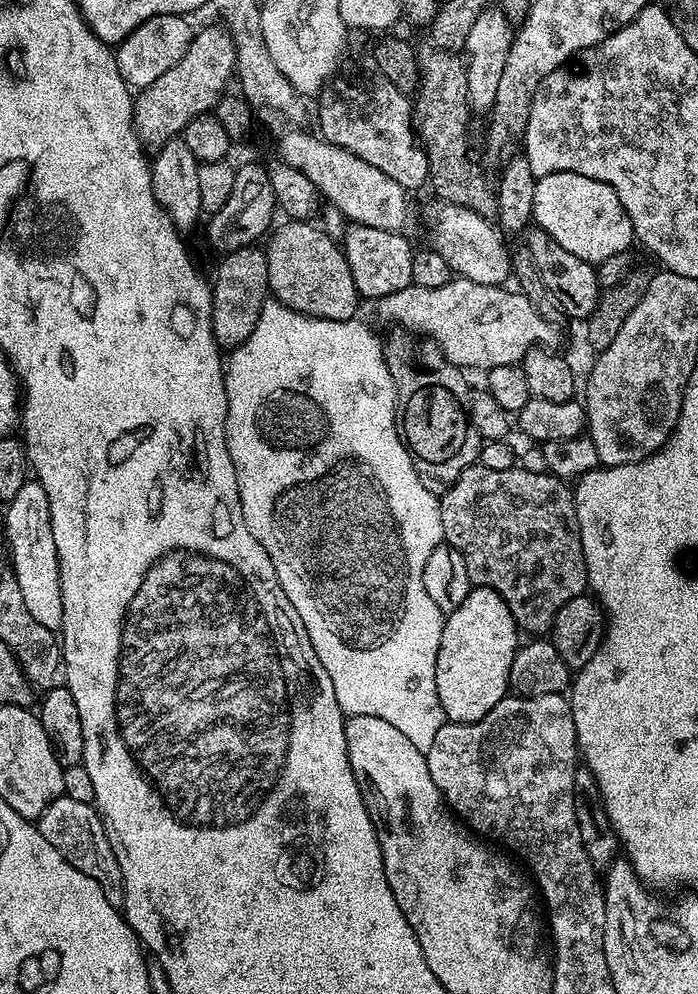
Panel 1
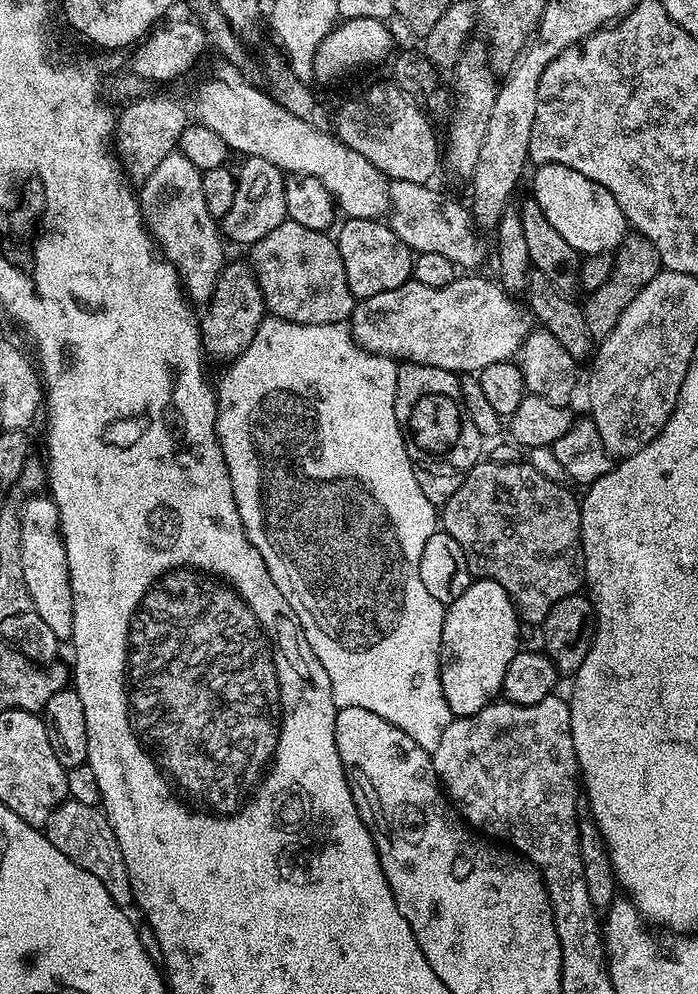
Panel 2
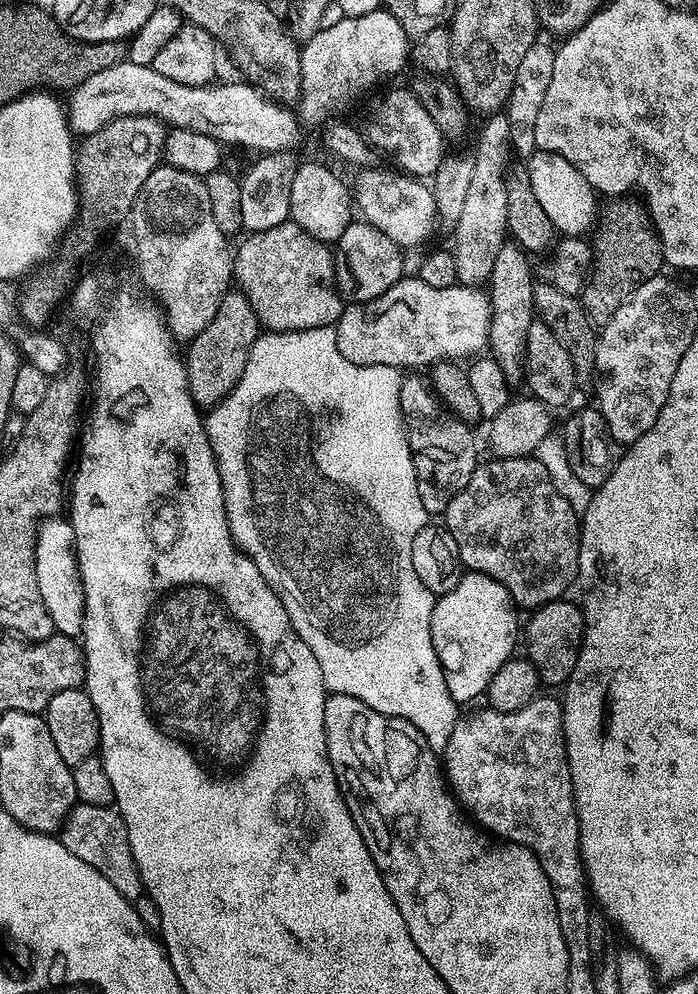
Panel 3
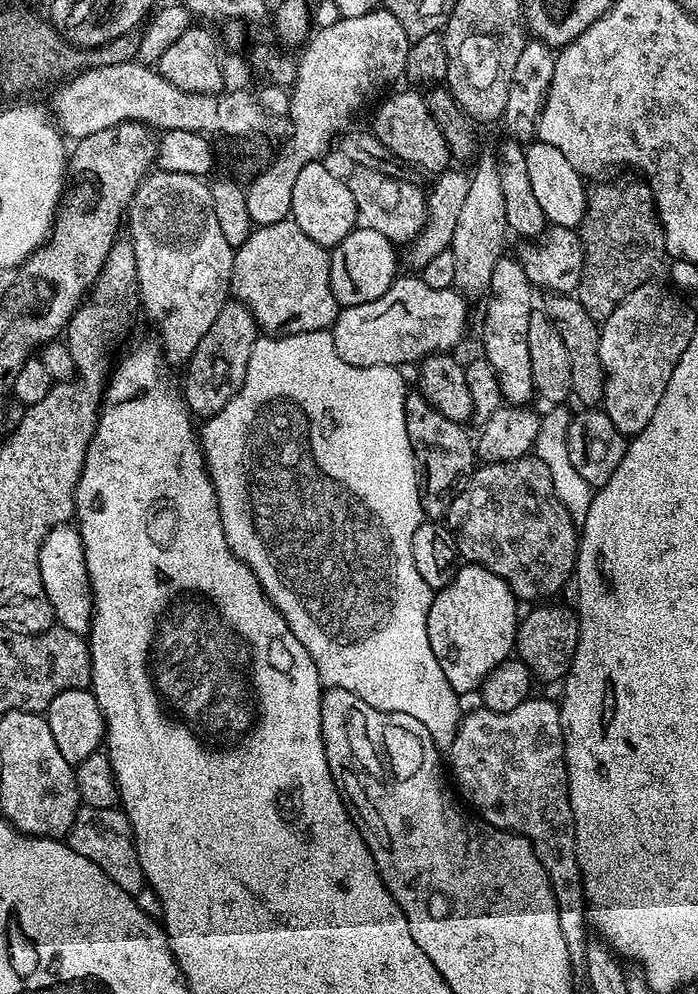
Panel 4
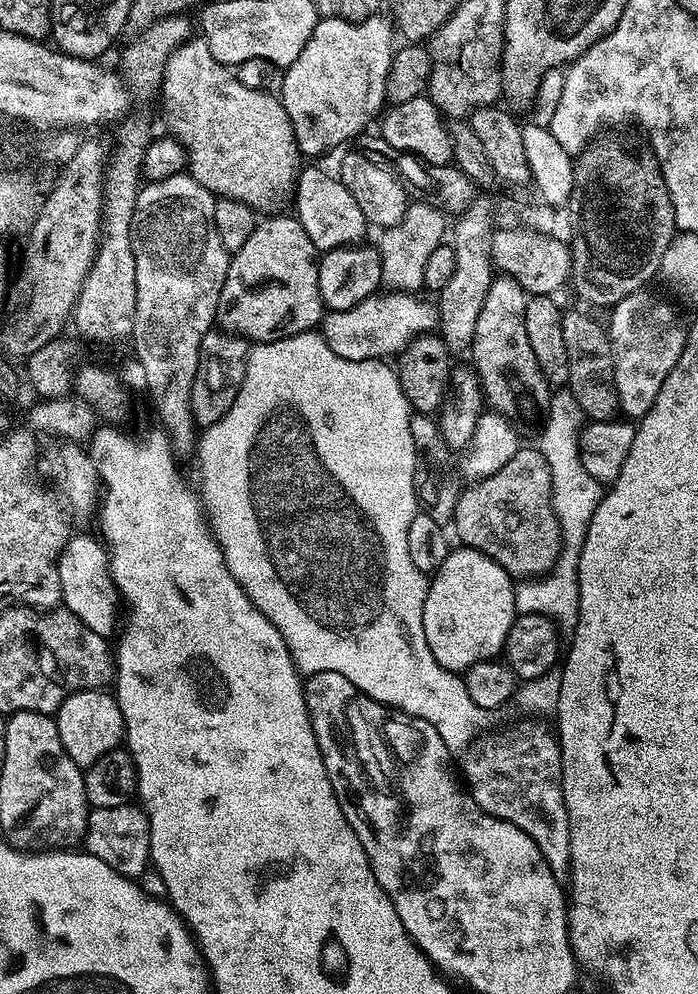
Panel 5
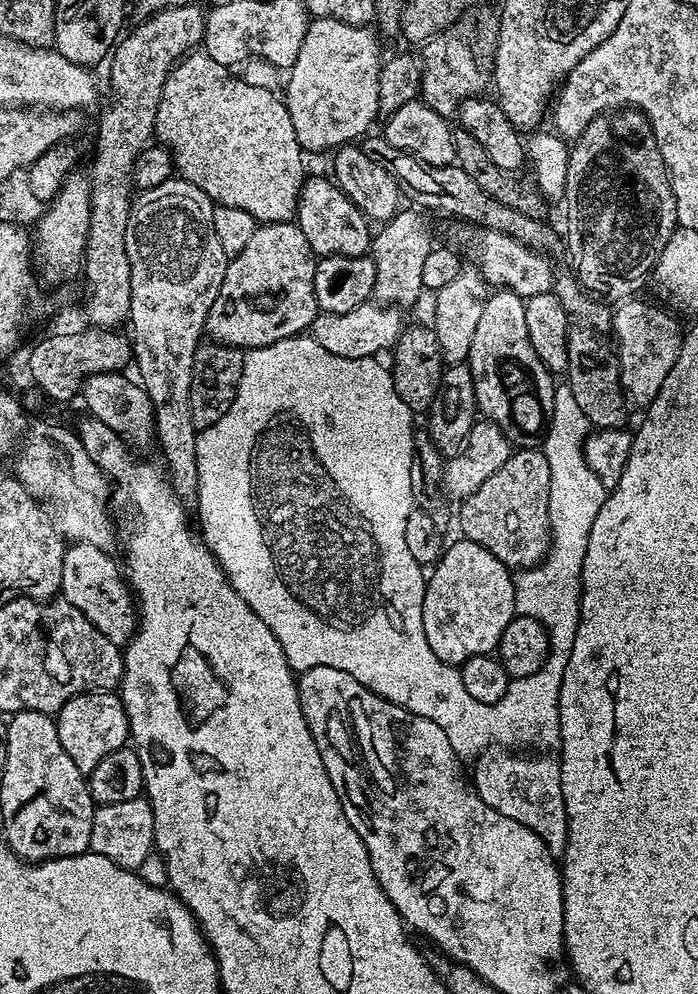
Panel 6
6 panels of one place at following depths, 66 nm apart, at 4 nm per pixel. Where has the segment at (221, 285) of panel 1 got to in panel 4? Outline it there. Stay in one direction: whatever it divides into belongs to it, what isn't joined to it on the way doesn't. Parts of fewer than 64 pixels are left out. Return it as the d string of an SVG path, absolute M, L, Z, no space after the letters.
M239 302L224 304L218 318L214 318L214 326L210 326L210 330L206 330L206 334L202 334L202 342L198 342L194 354L186 365L188 373L184 376L184 384L182 380L182 395L188 411L192 413L193 417L207 418L218 414L218 410L222 410L222 406L226 406L226 402L230 402L230 398L234 398L234 394L238 394L238 390L246 378L250 350L254 350L256 339L258 339L256 320L250 314L248 307Z

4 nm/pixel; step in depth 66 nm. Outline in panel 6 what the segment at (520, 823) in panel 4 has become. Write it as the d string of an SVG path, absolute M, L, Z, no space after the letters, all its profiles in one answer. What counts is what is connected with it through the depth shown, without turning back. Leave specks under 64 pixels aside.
M489 750L475 757L474 764L476 769L470 772L470 783L475 788L477 794L482 798L482 802L486 802L486 806L490 806L490 810L498 810L498 814L506 814L506 818L514 818L514 822L522 822L522 826L526 826L526 830L534 830L534 834L538 834L538 838L542 838L544 847L552 853L553 856L563 857L566 850L566 838L568 837L568 819L566 818L566 806L562 798L562 778L560 777L560 761L555 755L544 754L548 756L515 756L517 753L512 750Z

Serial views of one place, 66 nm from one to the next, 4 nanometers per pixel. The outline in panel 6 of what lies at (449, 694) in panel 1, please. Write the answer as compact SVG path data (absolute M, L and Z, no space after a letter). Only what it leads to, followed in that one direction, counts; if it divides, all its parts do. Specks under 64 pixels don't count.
M463 538L457 544L449 543L443 556L436 561L424 585L422 602L422 630L426 630L426 642L434 650L437 661L459 666L475 656L495 653L500 646L502 630L510 626L516 610L516 581L513 573L490 550Z

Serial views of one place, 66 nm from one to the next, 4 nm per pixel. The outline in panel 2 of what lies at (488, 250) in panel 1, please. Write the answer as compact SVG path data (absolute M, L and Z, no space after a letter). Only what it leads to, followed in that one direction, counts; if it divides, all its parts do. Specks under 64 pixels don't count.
M393 180L388 185L388 227L406 242L413 253L429 252L450 258L460 270L476 270L484 260L484 248L476 241L478 229L471 211L456 200L435 192L428 184Z

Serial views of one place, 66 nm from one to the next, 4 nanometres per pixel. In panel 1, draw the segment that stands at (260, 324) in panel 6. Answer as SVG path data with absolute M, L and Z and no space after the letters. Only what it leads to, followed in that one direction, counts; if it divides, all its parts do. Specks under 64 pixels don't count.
M288 220L278 228L267 237L268 244L264 248L269 293L279 304L303 316L323 320L353 319L362 297L354 286L354 274L350 274L343 247L327 236L323 227L307 220Z

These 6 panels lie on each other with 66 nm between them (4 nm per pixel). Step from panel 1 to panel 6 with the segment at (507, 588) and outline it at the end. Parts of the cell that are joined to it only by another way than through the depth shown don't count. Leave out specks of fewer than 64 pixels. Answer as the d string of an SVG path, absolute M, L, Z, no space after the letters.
M539 447L521 448L513 451L511 456L506 458L506 462L502 462L502 467L495 474L490 474L490 478L486 478L486 482L482 482L482 486L478 486L478 490L474 490L474 494L465 496L458 510L458 524L460 520L460 528L463 539L474 542L478 546L482 546L486 550L490 550L490 554L494 554L494 558L498 558L498 562L502 562L509 570L523 570L526 568L534 568L543 561L548 555L548 549L552 543L552 527L550 526L550 514L548 513L548 503L550 502L550 462L546 462L543 451Z

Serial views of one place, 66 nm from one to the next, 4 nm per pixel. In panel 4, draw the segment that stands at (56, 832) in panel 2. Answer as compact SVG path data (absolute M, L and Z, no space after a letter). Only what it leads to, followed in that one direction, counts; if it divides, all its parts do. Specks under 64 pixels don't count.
M85 807L77 812L66 843L78 854L82 854L82 858L90 858L90 862L94 862L94 866L102 869L122 890L135 894L146 887L144 871L138 862L138 850L132 839L132 823L119 807Z

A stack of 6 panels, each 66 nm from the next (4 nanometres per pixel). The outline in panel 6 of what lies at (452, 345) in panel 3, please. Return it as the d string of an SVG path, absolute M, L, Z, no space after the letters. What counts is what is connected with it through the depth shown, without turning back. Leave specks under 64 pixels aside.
M369 302L358 306L354 310L346 310L346 314L330 314L329 312L320 312L312 323L310 335L313 340L318 342L318 346L326 346L330 354L338 354L338 358L347 360L366 360L369 358L379 357L379 352L387 353L395 349L396 341L400 339L405 331L406 323L402 317L401 309L396 306L385 306L379 302Z

